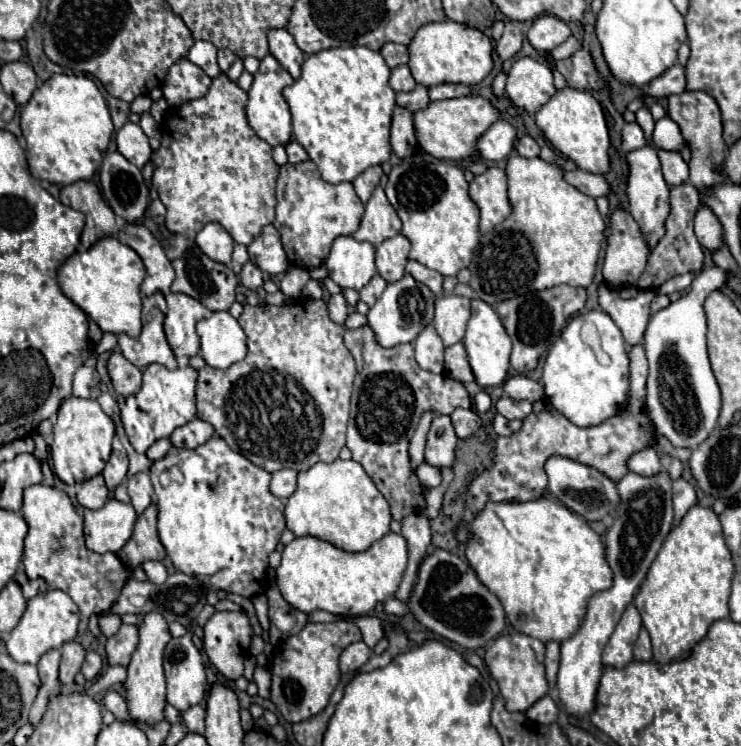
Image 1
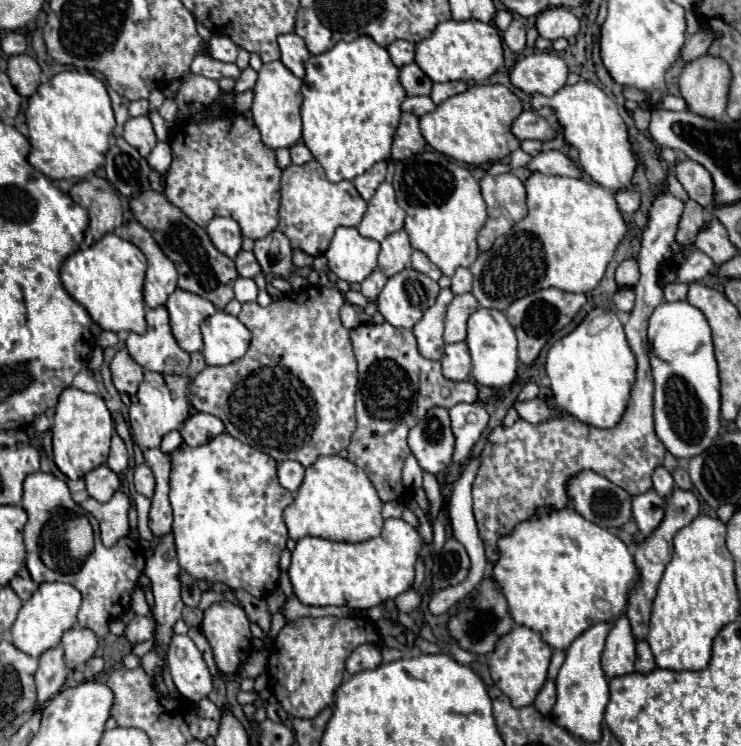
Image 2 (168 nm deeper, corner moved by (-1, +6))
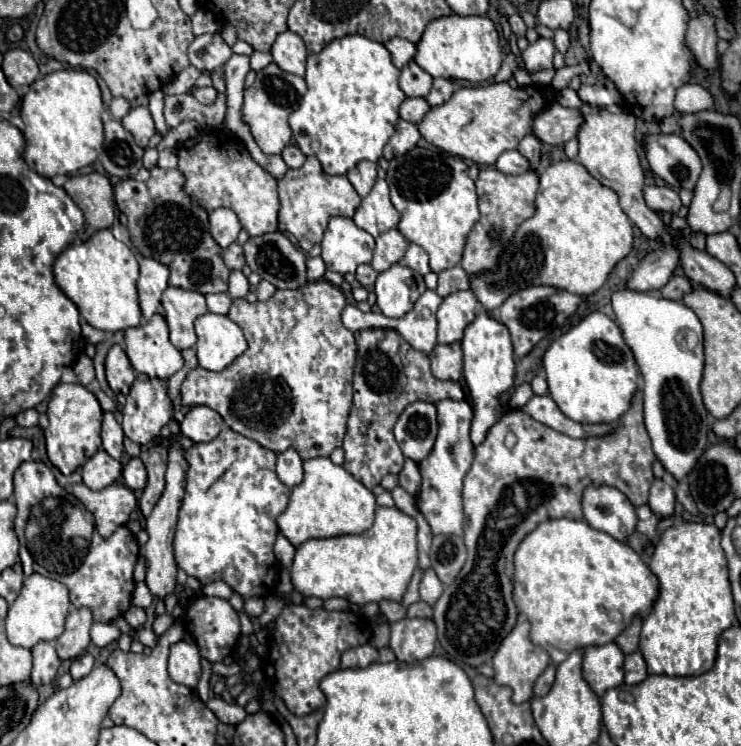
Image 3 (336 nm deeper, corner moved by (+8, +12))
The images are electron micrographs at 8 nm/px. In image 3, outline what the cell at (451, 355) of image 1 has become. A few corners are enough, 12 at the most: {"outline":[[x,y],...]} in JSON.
{"outline":[[437,344],[429,354],[439,380],[463,374],[461,344]]}

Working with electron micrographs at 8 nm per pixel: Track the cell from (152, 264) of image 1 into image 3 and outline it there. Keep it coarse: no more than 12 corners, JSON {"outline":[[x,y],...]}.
{"outline":[[135,256],[139,306],[145,320],[163,314],[161,294],[167,288],[167,266]]}

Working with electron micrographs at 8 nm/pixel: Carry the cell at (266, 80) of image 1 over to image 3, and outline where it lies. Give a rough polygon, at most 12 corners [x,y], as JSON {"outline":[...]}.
{"outline":[[277,64],[257,72],[241,120],[265,154],[291,142],[307,84]]}

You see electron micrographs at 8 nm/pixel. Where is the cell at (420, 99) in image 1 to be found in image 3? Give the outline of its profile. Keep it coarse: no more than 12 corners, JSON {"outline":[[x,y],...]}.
{"outline":[[407,98],[399,114],[419,124],[431,106],[425,98]]}

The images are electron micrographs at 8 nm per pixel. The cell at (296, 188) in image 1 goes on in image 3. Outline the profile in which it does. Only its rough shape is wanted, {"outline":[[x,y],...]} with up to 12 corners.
{"outline":[[315,156],[279,180],[279,230],[305,252],[361,198]]}

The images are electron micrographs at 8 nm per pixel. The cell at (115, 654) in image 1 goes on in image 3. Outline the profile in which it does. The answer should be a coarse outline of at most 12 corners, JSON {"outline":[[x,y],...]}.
{"outline":[[131,606],[123,616],[133,628],[147,622],[145,610]]}

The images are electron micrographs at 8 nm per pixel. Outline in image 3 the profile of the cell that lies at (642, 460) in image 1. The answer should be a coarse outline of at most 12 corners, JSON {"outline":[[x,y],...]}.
{"outline":[[663,480],[649,492],[649,508],[669,518],[675,512],[675,492]]}

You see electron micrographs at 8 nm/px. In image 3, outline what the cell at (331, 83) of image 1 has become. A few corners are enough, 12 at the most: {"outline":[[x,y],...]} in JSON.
{"outline":[[365,36],[307,58],[289,116],[327,174],[377,162],[395,132],[399,70]]}

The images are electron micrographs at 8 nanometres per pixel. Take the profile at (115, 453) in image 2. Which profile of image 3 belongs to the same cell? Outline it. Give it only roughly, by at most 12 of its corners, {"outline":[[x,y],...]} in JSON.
{"outline":[[103,412],[103,450],[119,458],[123,430],[113,412]]}

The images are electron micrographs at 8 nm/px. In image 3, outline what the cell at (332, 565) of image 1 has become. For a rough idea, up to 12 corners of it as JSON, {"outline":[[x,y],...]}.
{"outline":[[379,506],[361,536],[307,540],[303,596],[401,600],[417,570],[417,522]]}

